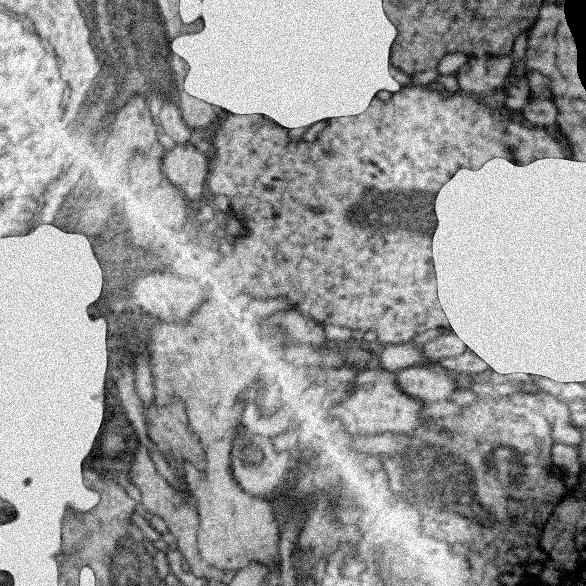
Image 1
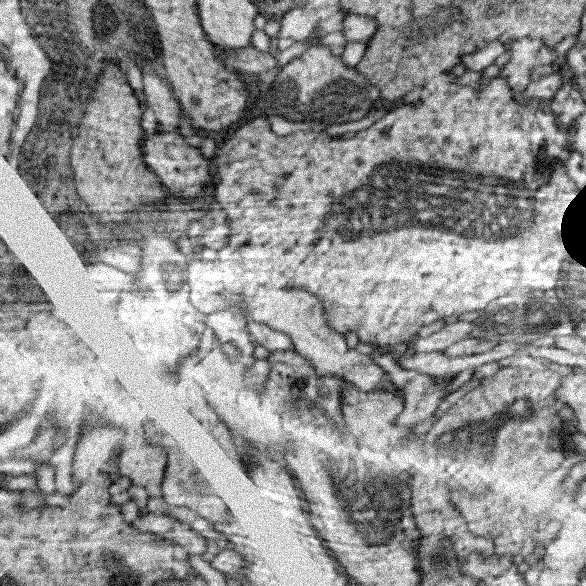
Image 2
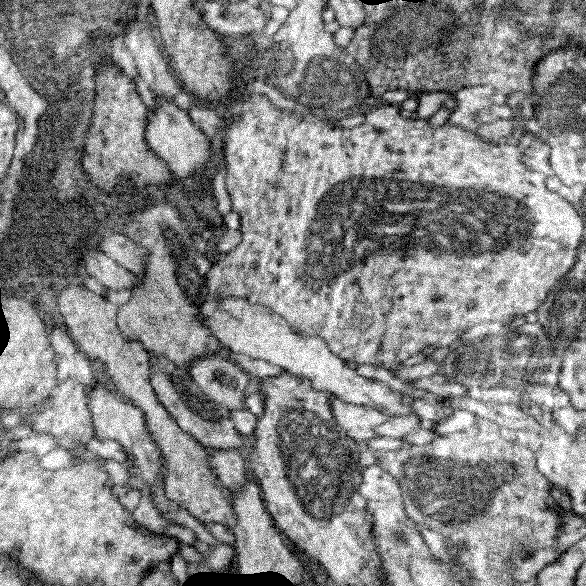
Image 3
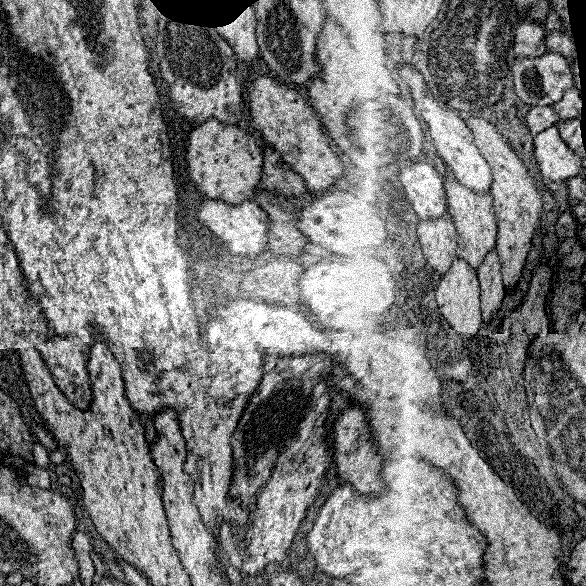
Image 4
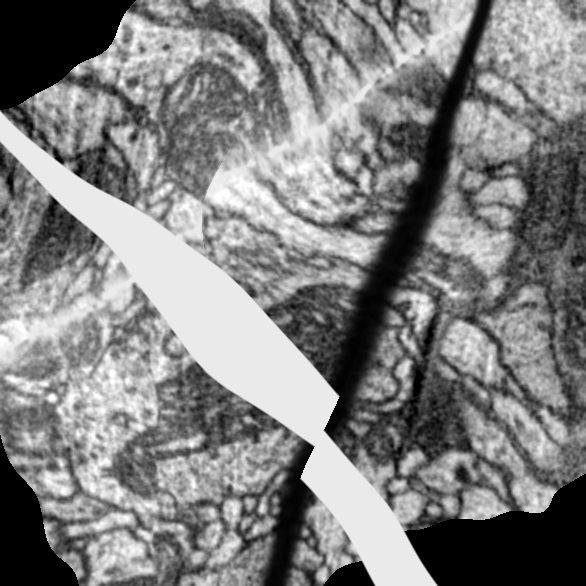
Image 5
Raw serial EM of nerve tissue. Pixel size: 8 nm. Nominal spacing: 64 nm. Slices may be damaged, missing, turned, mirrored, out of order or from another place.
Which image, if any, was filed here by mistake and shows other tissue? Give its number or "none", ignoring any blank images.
4

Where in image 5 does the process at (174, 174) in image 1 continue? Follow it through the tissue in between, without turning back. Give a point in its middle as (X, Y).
(467, 346)

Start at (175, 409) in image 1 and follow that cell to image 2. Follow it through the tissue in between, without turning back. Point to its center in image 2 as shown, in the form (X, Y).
(194, 479)

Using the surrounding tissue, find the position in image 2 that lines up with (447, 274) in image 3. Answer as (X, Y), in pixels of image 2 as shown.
(467, 256)

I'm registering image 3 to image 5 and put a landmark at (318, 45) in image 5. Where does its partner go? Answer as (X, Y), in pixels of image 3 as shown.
(235, 492)

